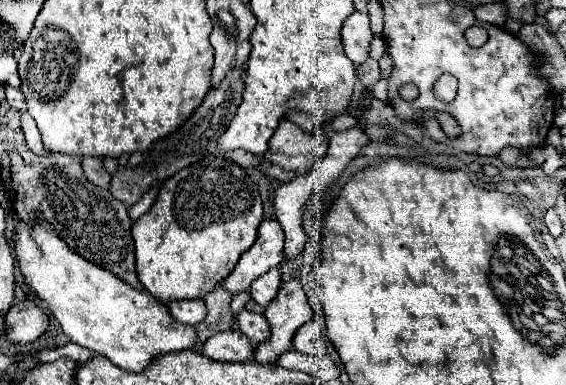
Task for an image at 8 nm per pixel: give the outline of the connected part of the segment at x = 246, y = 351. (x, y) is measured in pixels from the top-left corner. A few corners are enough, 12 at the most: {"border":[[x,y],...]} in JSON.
{"border":[[239,330],[211,336],[203,354],[217,362],[245,362],[253,344]]}

